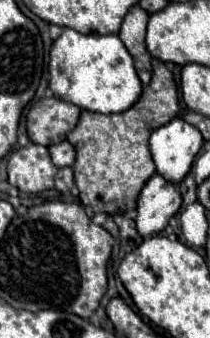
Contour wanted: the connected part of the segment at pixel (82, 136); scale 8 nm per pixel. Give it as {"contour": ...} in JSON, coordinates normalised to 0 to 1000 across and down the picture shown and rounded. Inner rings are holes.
{"contour":[[[724,178],[724,243],[686,260],[667,296],[571,337],[390,331],[371,373],[324,396],[324,420],[362,438],[352,527],[381,592],[448,627],[581,633],[648,615],[648,592],[705,527],[743,509],[714,462],[714,396],[800,367],[848,337],[848,260],[819,213],[771,178]]]}

